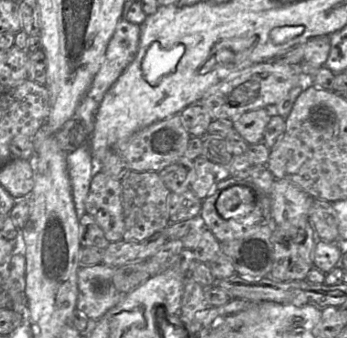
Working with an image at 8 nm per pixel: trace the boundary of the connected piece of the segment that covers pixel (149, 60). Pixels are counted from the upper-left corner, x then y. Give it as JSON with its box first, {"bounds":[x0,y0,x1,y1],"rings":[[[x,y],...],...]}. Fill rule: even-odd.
{"bounds":[142,42,184,84],"rings":[[[154,42],[147,50],[142,63],[145,79],[151,84],[156,84],[162,78],[171,74],[176,69],[184,51],[183,44],[163,49],[158,42]]]}

